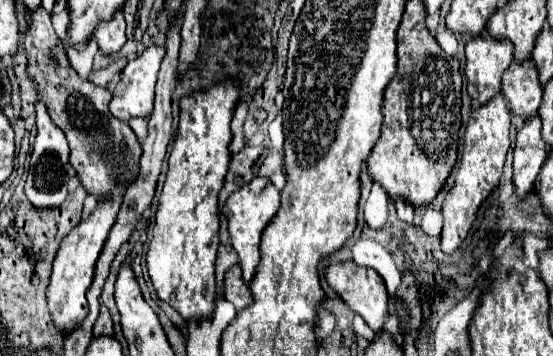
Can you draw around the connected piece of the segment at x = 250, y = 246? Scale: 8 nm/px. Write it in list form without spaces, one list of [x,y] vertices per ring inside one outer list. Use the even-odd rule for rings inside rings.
[[[256,178],[252,182],[244,184],[240,190],[232,192],[232,196],[228,196],[228,200],[226,200],[226,206],[228,206],[228,232],[230,232],[232,246],[240,258],[238,264],[242,268],[242,280],[244,280],[244,284],[250,284],[250,280],[254,278],[256,266],[260,262],[262,232],[280,208],[280,192],[268,178]]]

